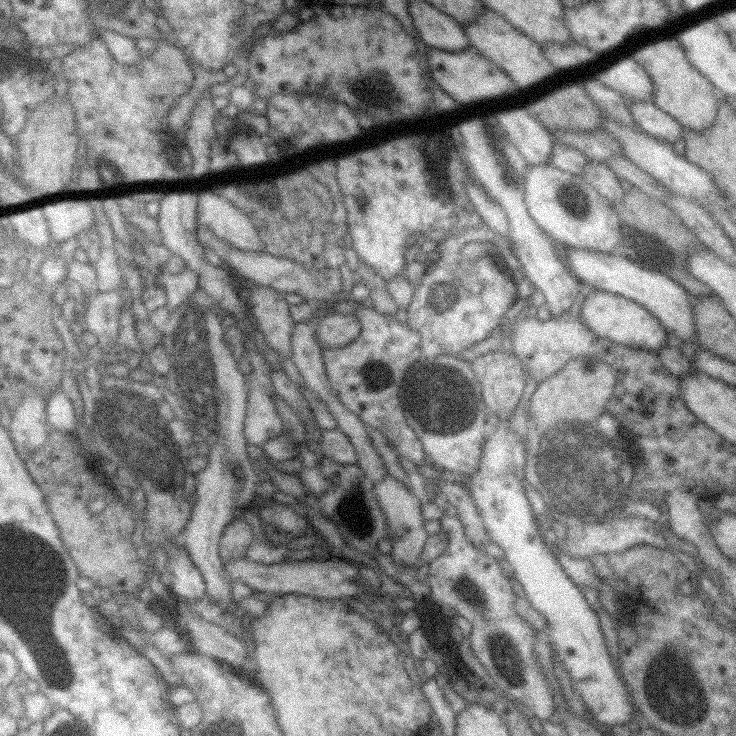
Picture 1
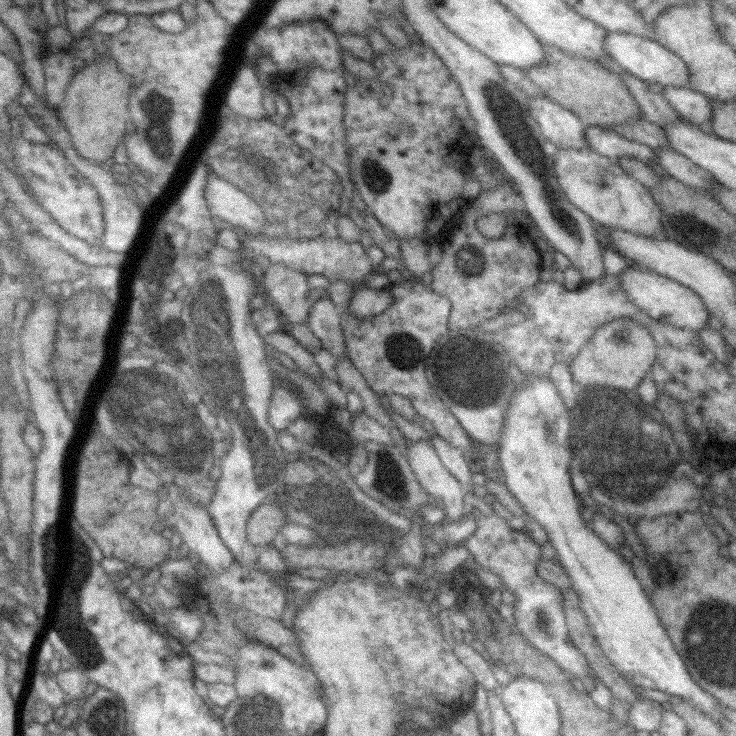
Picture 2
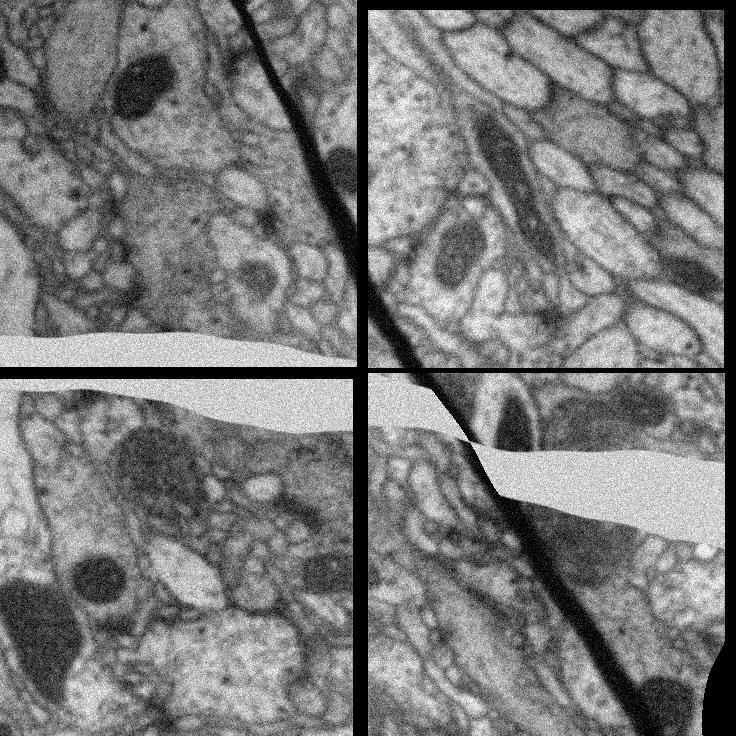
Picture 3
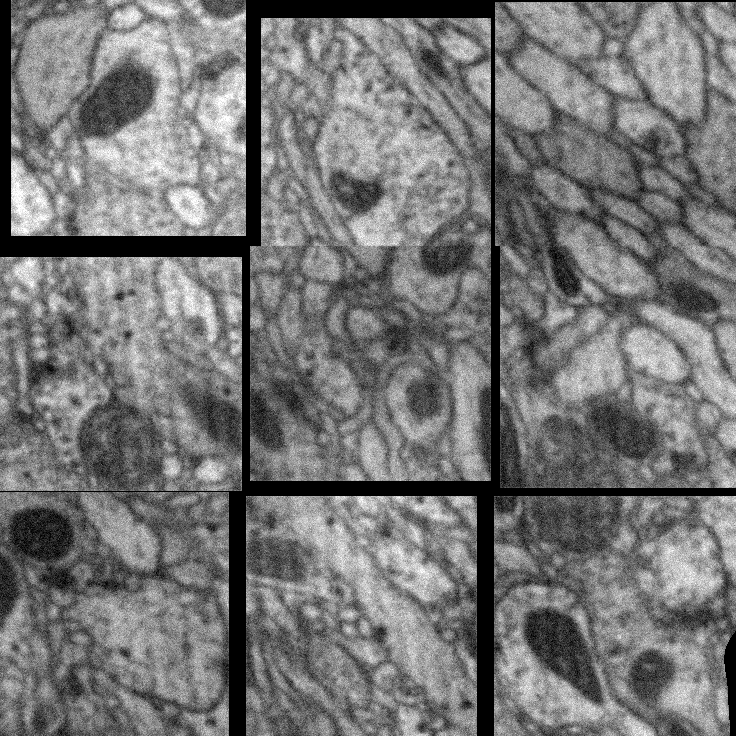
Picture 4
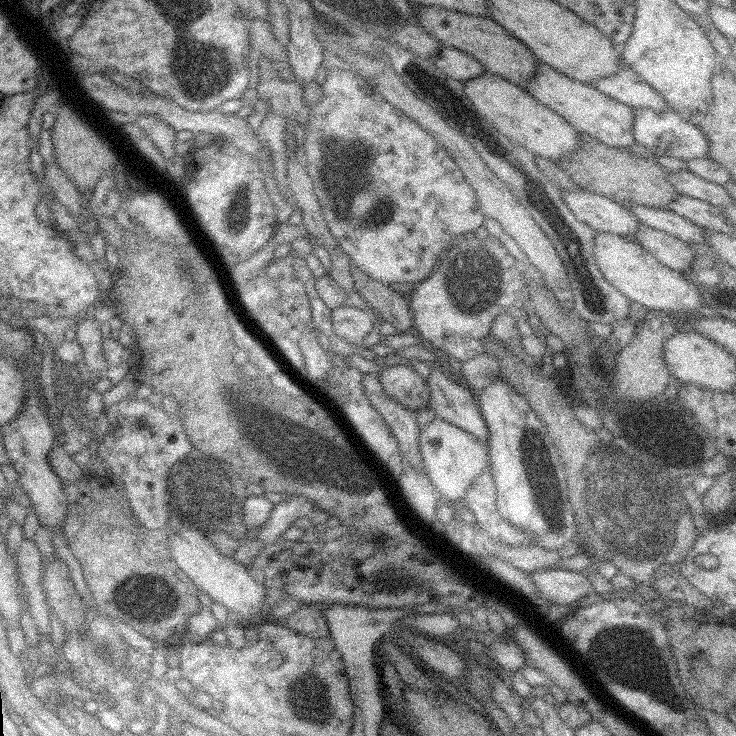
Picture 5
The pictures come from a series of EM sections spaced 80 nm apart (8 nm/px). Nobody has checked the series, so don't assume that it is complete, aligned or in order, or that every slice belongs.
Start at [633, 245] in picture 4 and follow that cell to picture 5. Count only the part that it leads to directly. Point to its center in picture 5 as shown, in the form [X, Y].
[669, 250]

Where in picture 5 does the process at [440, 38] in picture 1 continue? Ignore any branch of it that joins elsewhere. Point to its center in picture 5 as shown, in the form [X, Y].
[455, 64]

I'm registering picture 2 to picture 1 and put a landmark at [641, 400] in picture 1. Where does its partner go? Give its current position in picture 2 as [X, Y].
[676, 372]

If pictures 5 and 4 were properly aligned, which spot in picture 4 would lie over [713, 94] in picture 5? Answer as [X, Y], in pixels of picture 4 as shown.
[706, 100]

